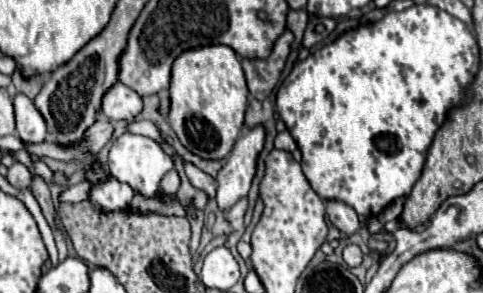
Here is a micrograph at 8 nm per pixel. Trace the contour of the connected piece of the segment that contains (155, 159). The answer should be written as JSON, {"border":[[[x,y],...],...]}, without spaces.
{"border":[[[124,133],[122,137],[118,137],[112,143],[112,149],[108,155],[108,169],[118,181],[128,183],[134,189],[134,193],[142,197],[162,197],[162,201],[170,201],[168,199],[170,195],[160,191],[160,181],[172,167],[174,167],[172,157],[168,157],[156,141],[152,141],[150,137],[134,135],[134,133]]]}

